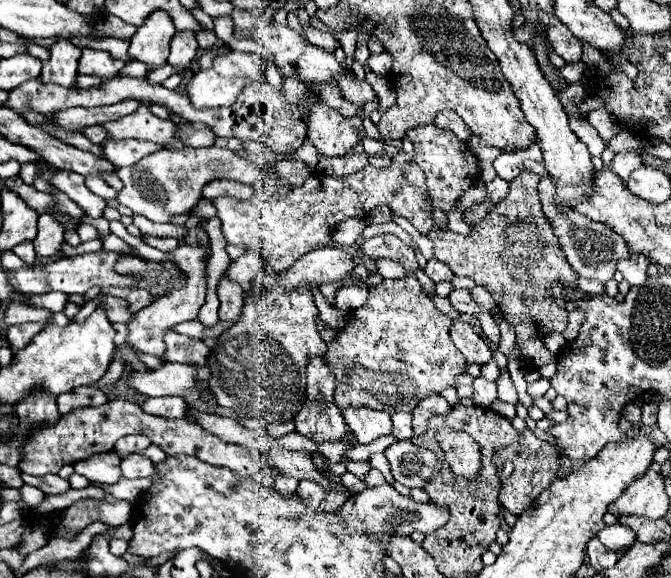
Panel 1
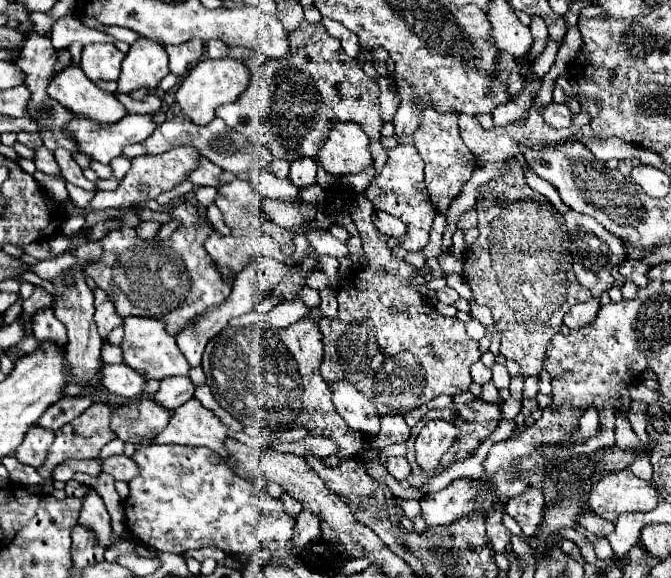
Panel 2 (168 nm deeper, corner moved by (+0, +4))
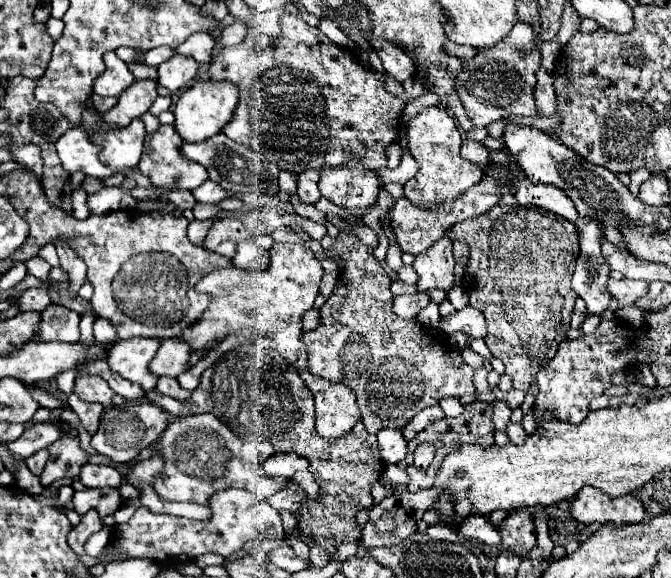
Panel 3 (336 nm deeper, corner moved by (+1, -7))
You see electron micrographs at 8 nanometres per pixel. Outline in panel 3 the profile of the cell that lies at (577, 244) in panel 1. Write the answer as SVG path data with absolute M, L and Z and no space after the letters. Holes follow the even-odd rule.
M579 218L577 232L581 252L575 264L571 288L579 298L585 300L589 314L603 314L611 302L611 294L607 292L611 268L601 252L603 228L593 220Z

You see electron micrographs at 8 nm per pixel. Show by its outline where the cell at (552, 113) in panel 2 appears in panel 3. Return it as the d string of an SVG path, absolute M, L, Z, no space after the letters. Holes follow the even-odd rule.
M517 22L499 44L483 48L473 60L467 60L467 70L459 74L457 92L467 116L475 126L489 126L511 114L539 116L532 92L536 84L536 72L541 68L541 54L535 38L537 34L533 26Z

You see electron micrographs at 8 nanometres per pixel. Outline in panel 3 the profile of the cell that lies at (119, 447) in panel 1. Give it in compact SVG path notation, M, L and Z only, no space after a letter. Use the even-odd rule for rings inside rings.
M127 402L121 406L113 406L103 412L99 432L93 436L91 446L103 454L103 456L113 456L119 462L129 462L137 452L147 448L151 442L155 442L163 430L169 424L169 416L163 408L149 404L149 402Z

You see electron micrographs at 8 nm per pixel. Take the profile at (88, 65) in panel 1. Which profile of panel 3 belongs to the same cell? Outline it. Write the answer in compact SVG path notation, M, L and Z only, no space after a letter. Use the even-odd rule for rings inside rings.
M107 52L103 56L105 62L105 72L95 78L93 84L93 92L101 94L101 96L119 96L125 88L129 88L133 84L133 74L129 72L127 64L115 56L115 52Z

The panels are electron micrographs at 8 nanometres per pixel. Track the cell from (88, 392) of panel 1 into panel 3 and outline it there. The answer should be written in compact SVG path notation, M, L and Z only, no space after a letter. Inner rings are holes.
M43 422L43 424L35 424L31 428L27 428L21 438L7 442L7 448L19 456L19 458L29 458L31 454L35 454L41 448L47 448L49 444L53 444L57 438L63 436L63 426L59 422Z

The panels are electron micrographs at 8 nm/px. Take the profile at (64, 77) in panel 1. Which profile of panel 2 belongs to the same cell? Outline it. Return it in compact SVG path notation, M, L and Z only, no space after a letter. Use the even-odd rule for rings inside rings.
M74 63L60 73L60 77L50 81L48 95L58 99L74 115L98 125L112 125L128 115L126 107L114 97L114 93L98 89L96 83L90 81Z

